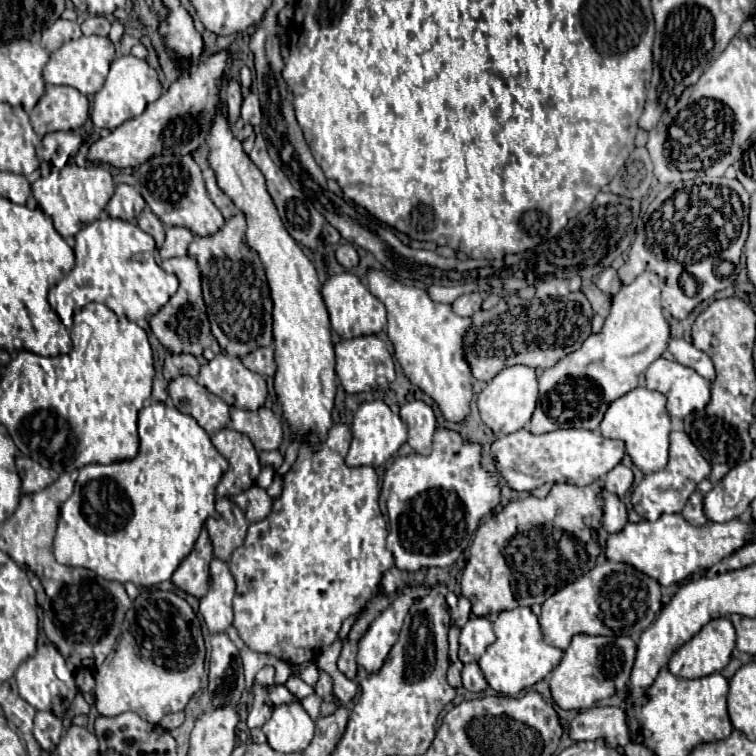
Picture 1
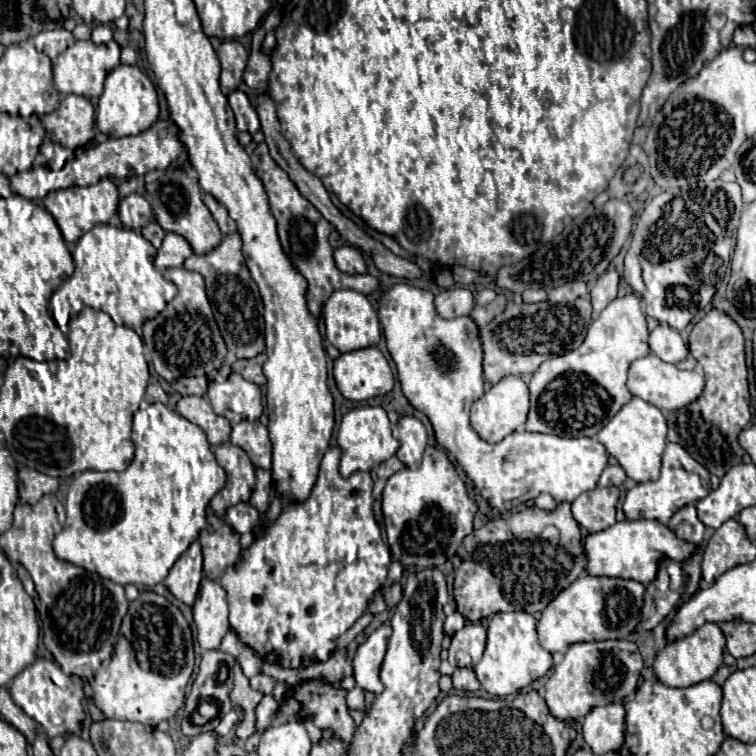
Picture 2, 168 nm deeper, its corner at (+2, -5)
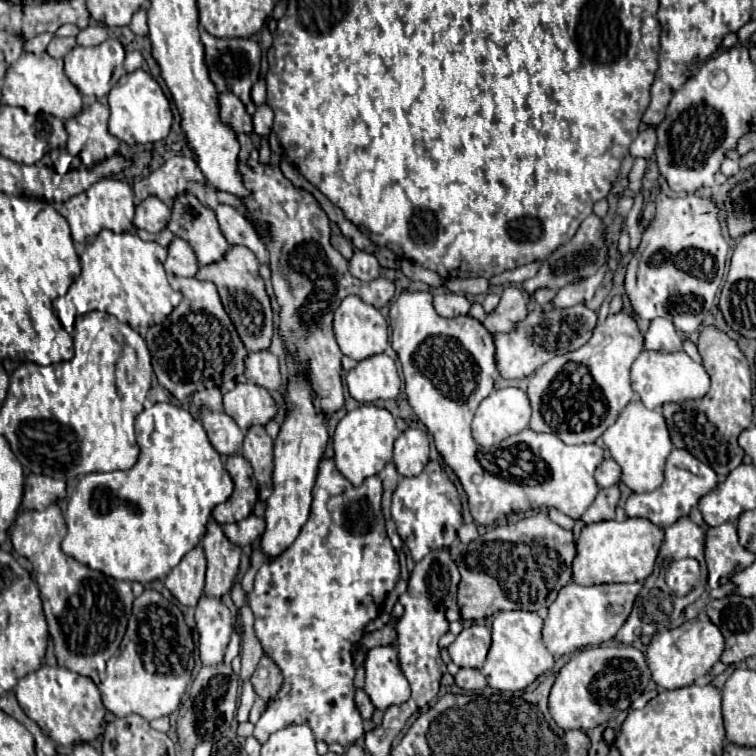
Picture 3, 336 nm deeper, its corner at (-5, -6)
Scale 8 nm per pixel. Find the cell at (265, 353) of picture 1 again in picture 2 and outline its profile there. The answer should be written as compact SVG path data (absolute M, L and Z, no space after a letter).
M258 354L258 356L250 358L250 360L236 360L232 364L232 370L238 372L238 374L242 374L248 382L264 386L266 384L266 376L262 372L262 364L264 362L266 362L266 354Z

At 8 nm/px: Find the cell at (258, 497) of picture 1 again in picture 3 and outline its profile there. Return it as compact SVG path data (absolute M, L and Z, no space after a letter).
M253 513L243 519L243 521L229 523L222 526L222 529L230 541L233 541L235 545L239 547L245 547L245 545L251 545L255 543L263 529L265 529L265 521L261 517L255 517Z

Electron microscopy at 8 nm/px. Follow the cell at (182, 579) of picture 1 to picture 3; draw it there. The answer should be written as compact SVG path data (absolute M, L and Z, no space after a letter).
M197 545L191 549L183 561L171 569L171 573L165 579L165 587L173 593L173 597L185 605L195 607L205 585L205 555L203 547Z

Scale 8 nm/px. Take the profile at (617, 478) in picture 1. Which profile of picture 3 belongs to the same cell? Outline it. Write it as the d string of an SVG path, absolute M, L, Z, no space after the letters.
M611 457L603 459L601 465L595 469L595 481L597 481L599 487L617 485L619 477L621 477L621 469L619 469L619 465Z

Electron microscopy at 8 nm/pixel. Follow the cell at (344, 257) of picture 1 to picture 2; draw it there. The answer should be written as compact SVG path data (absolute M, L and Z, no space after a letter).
M352 246L336 248L334 260L336 260L336 266L346 274L364 274L366 272L366 264L364 264L362 254Z

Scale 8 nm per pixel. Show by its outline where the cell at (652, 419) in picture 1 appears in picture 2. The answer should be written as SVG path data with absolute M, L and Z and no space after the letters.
M634 396L620 412L598 432L598 440L606 446L610 456L618 460L618 464L624 468L628 478L636 482L648 482L658 480L660 476L660 460L666 446L666 418L664 414L654 406L638 396Z

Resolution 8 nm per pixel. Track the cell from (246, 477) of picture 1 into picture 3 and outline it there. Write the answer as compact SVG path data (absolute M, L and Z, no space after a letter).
M231 455L225 465L233 479L234 491L225 503L213 509L213 519L219 525L241 521L253 511L253 505L257 501L257 481L253 477L253 469L249 461L241 455Z

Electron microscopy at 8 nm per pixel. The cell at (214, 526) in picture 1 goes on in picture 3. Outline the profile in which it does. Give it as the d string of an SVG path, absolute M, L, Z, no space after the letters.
M213 519L207 523L203 549L207 557L207 579L203 593L207 597L223 597L233 587L235 575L239 571L241 549L223 535L221 527Z

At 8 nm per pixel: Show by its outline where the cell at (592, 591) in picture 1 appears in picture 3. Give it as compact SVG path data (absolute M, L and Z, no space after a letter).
M613 583L613 585L565 585L557 599L549 605L549 615L543 625L543 643L553 655L569 655L581 647L595 647L609 643L625 623L631 607L639 595L641 583Z

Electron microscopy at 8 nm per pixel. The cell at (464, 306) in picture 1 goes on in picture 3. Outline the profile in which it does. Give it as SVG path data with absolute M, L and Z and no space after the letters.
M443 293L433 297L433 307L441 317L457 317L457 315L467 315L471 303L465 299L465 295Z

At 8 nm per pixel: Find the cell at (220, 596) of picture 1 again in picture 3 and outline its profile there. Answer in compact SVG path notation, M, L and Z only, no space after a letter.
M201 597L195 607L199 657L203 665L219 665L233 631L233 615L217 597Z

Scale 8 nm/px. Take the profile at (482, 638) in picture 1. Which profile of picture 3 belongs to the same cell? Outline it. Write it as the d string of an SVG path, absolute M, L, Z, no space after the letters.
M471 625L463 629L449 645L451 661L457 667L481 669L491 645L491 633L485 625Z

